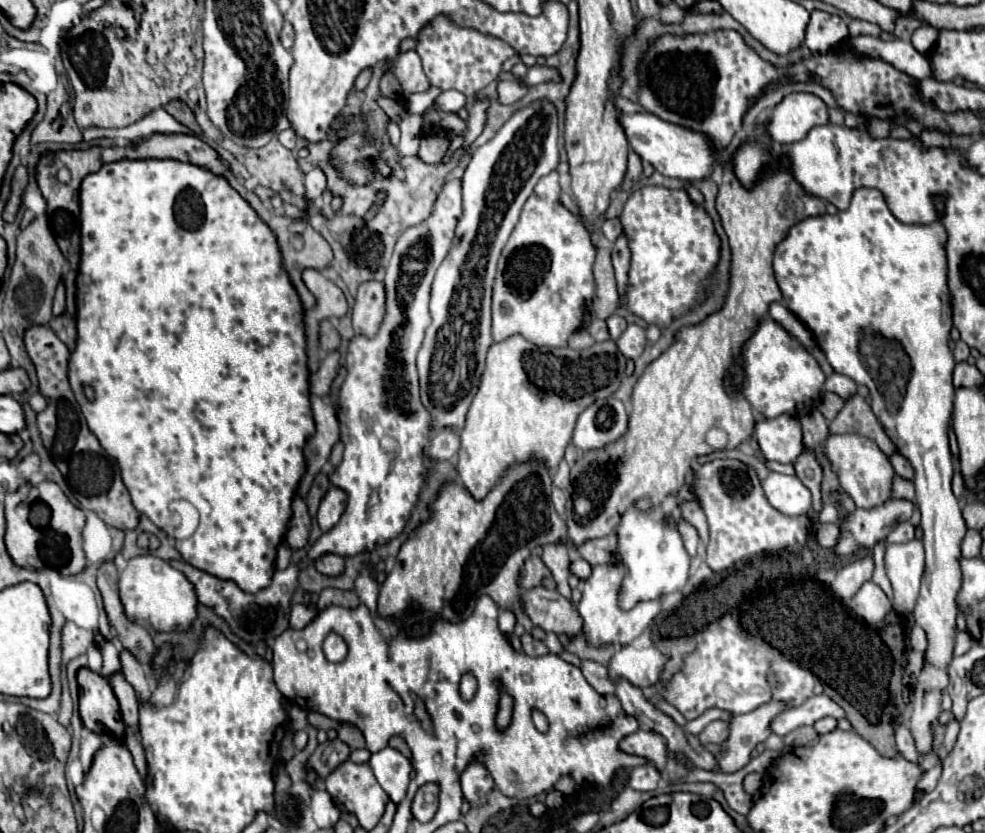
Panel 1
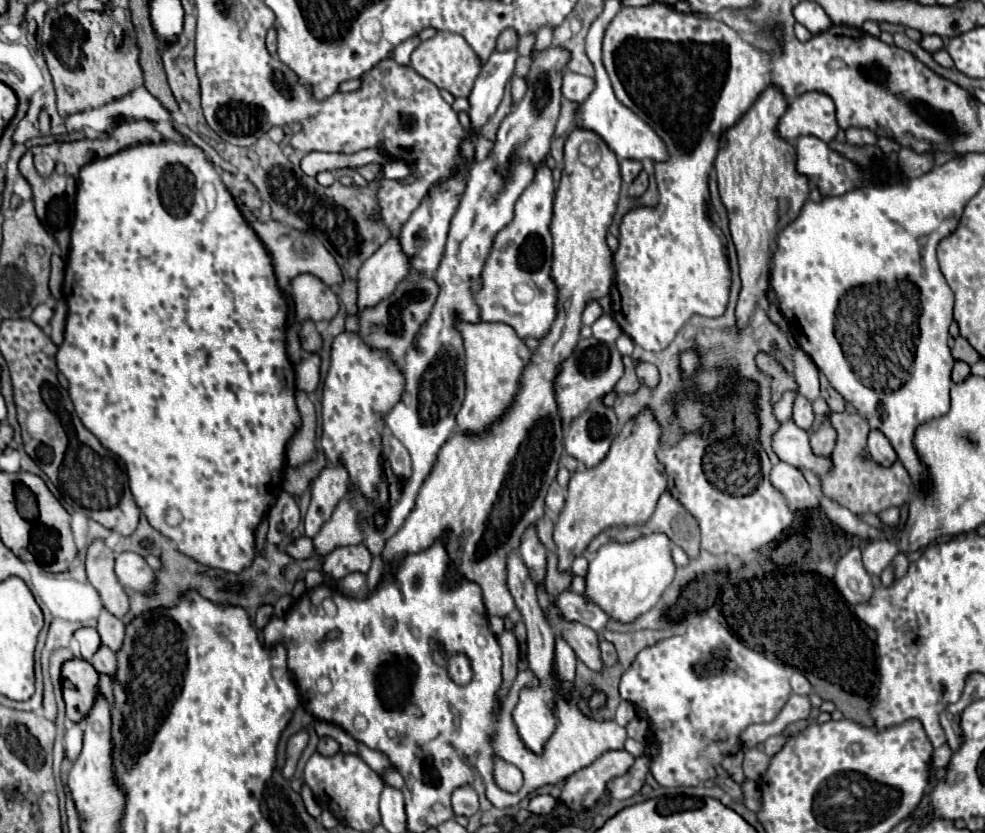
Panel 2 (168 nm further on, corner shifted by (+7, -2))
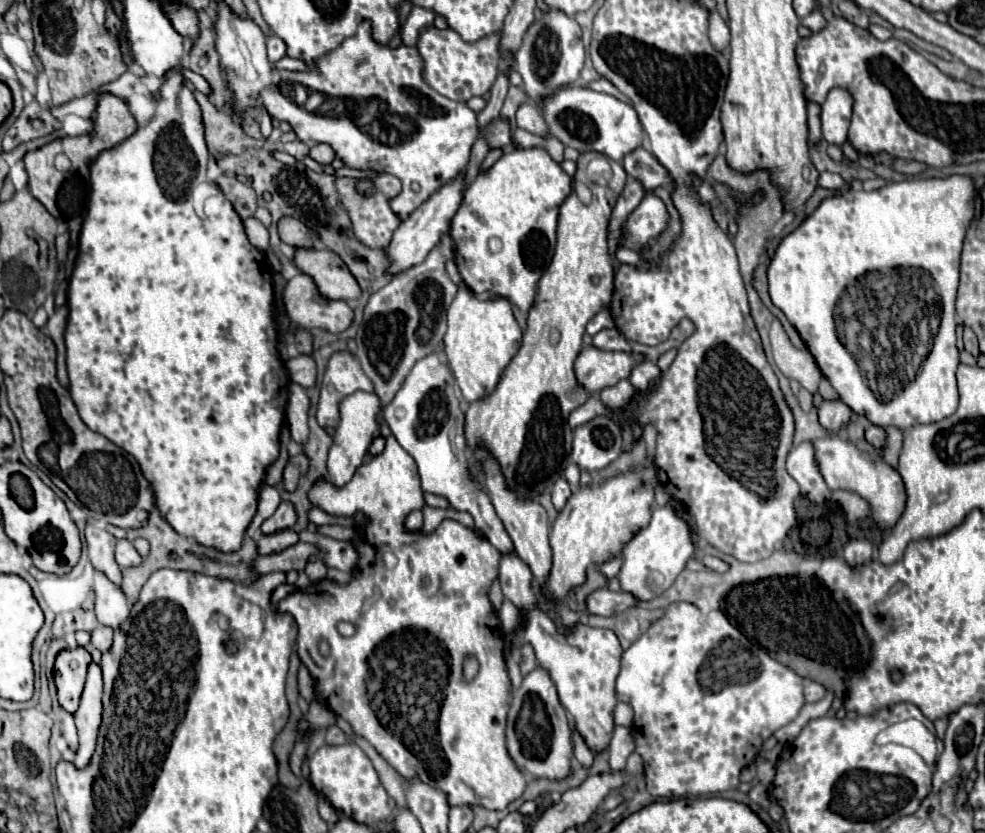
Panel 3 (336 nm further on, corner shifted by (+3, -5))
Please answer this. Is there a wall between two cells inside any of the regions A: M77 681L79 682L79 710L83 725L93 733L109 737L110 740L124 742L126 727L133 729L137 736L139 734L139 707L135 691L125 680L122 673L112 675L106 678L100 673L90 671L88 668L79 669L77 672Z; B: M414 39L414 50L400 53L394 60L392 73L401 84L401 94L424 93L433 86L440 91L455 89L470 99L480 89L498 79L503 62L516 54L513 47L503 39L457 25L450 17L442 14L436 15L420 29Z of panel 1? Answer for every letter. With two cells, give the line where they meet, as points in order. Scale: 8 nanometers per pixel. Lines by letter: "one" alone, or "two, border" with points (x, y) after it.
A: two, border (108, 678), (107, 680), (119, 705), (119, 715), (126, 726)
B: two, border (415, 50), (419, 57), (422, 71), (432, 85)

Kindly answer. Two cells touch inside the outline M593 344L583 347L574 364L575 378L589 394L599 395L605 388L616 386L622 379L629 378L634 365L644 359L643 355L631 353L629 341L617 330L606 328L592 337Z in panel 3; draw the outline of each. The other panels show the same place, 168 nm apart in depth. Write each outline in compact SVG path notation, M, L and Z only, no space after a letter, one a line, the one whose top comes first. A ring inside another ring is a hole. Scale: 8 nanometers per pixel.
M616 327L600 330L598 334L595 334L592 337L592 341L592 345L596 346L596 348L601 348L602 350L631 353L629 341Z
M591 345L583 347L574 364L575 378L589 394L599 395L605 388L629 378L634 365L643 355L609 351Z

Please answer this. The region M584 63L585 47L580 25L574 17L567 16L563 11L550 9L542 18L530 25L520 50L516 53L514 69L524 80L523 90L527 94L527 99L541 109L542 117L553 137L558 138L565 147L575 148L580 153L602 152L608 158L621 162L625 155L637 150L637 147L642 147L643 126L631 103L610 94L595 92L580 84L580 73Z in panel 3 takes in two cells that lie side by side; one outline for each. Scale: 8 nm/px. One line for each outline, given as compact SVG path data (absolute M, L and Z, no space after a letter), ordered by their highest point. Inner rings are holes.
M550 9L530 25L520 50L516 53L514 69L524 80L523 90L527 99L541 108L561 88L580 84L580 73L584 63L585 47L580 25L574 17L567 16L563 11Z
M584 84L561 88L540 109L544 121L547 123L548 131L553 134L553 137L558 138L565 147L575 148L580 153L589 151L602 152L608 158L621 162L625 155L637 150L637 147L642 147L643 126L638 118L638 113L631 106L631 103L619 100L619 98L610 94L590 90Z

